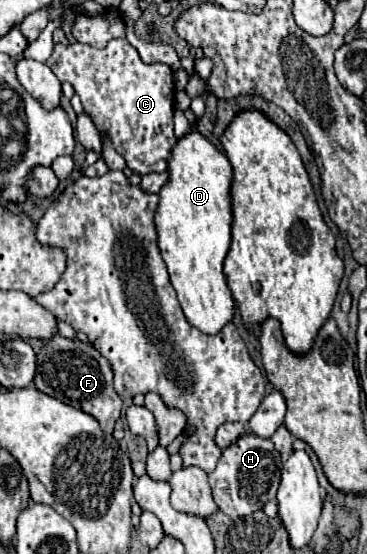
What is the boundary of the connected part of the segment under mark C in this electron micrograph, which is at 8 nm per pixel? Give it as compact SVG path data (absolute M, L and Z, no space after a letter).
M125 38L111 40L105 48L57 42L47 66L59 80L71 82L99 136L113 144L133 172L145 176L167 170L167 152L177 140L173 134L175 82L171 66L145 64Z

